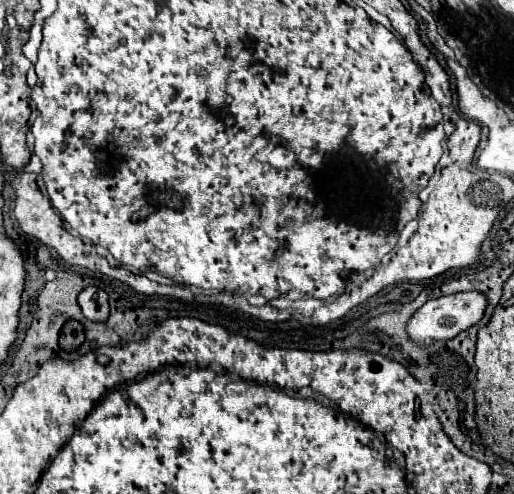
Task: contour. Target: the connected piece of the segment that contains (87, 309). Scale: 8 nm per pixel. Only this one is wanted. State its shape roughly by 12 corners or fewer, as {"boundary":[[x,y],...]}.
{"boundary":[[97,286],[79,294],[79,306],[91,322],[109,318],[107,294]]}

